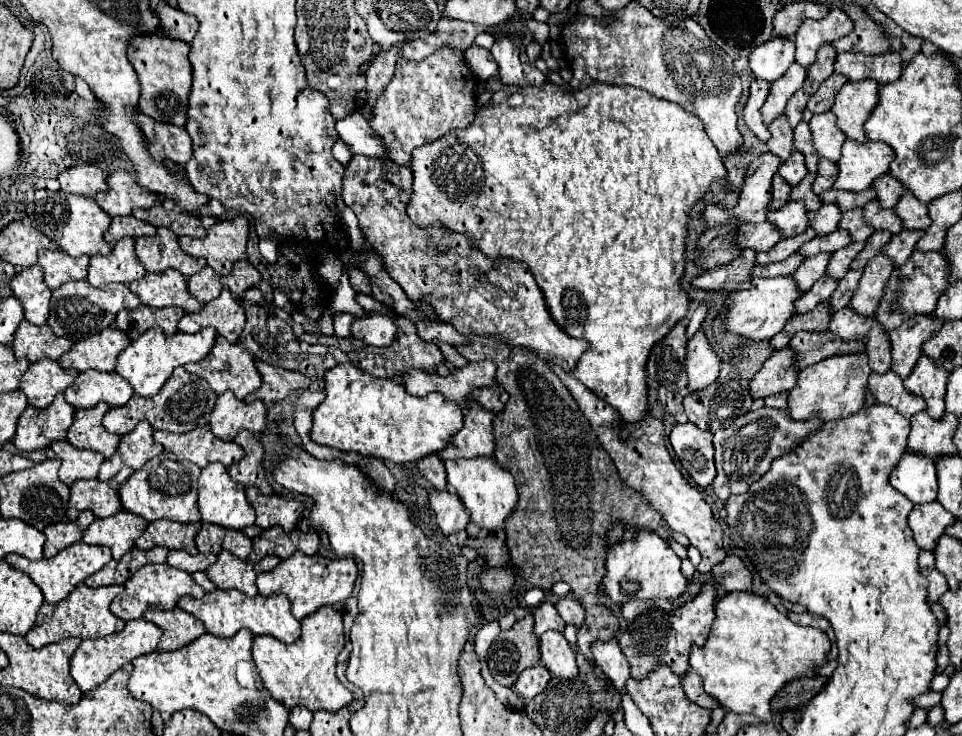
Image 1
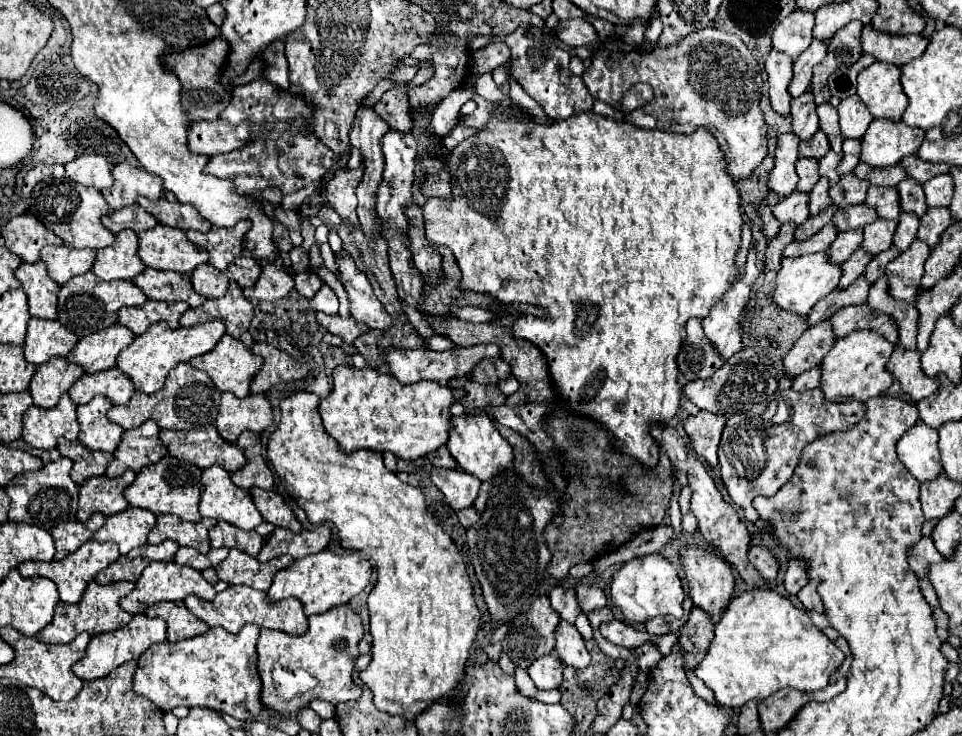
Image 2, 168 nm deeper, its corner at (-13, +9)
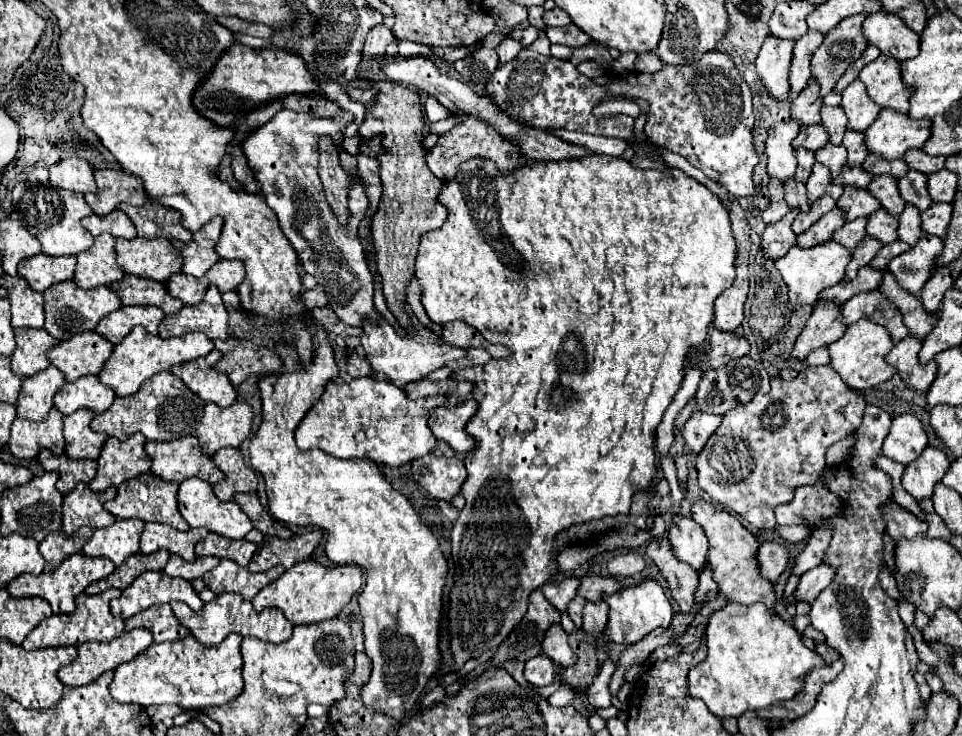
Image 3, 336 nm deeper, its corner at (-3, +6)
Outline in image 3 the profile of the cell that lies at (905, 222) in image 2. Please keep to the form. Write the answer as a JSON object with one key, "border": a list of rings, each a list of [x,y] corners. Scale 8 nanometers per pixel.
{"border":[[[906,205],[906,209],[900,215],[900,225],[898,225],[898,239],[916,245],[916,241],[922,237],[920,229],[920,211],[914,205]]]}

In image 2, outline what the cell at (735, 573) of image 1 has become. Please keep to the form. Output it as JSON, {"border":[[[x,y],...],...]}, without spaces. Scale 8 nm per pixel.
{"border":[[[752,546],[750,554],[748,554],[750,562],[756,566],[756,570],[766,578],[766,580],[774,580],[778,574],[778,560],[776,556],[766,548],[766,546]]]}

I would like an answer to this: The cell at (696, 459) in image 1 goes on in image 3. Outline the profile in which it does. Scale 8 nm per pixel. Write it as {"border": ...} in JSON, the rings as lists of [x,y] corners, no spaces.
{"border":[[[694,411],[692,417],[686,421],[686,425],[682,427],[682,437],[686,441],[686,447],[698,455],[702,451],[702,447],[706,445],[708,437],[716,431],[716,427],[720,425],[722,417],[720,415],[710,415],[710,413],[700,413]]]}

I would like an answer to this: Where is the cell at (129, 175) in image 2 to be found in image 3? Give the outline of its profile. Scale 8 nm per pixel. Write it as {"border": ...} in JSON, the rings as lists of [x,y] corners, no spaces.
{"border":[[[98,169],[94,171],[94,179],[98,185],[98,195],[86,195],[86,203],[92,207],[96,215],[108,215],[118,207],[118,203],[124,201],[140,207],[148,197],[140,177],[128,175],[124,171]]]}

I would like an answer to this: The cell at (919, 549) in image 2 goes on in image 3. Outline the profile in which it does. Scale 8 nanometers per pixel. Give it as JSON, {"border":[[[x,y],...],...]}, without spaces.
{"border":[[[900,505],[896,509],[888,509],[888,535],[892,537],[894,545],[898,545],[900,539],[914,539],[926,529],[926,523],[918,521],[912,513],[904,513]]]}

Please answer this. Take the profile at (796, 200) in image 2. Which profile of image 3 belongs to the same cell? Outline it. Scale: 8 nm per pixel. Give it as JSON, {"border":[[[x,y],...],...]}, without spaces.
{"border":[[[790,179],[790,181],[784,183],[784,191],[786,191],[784,199],[786,199],[790,209],[798,209],[798,211],[808,211],[810,209],[804,183],[798,183],[798,181]]]}

